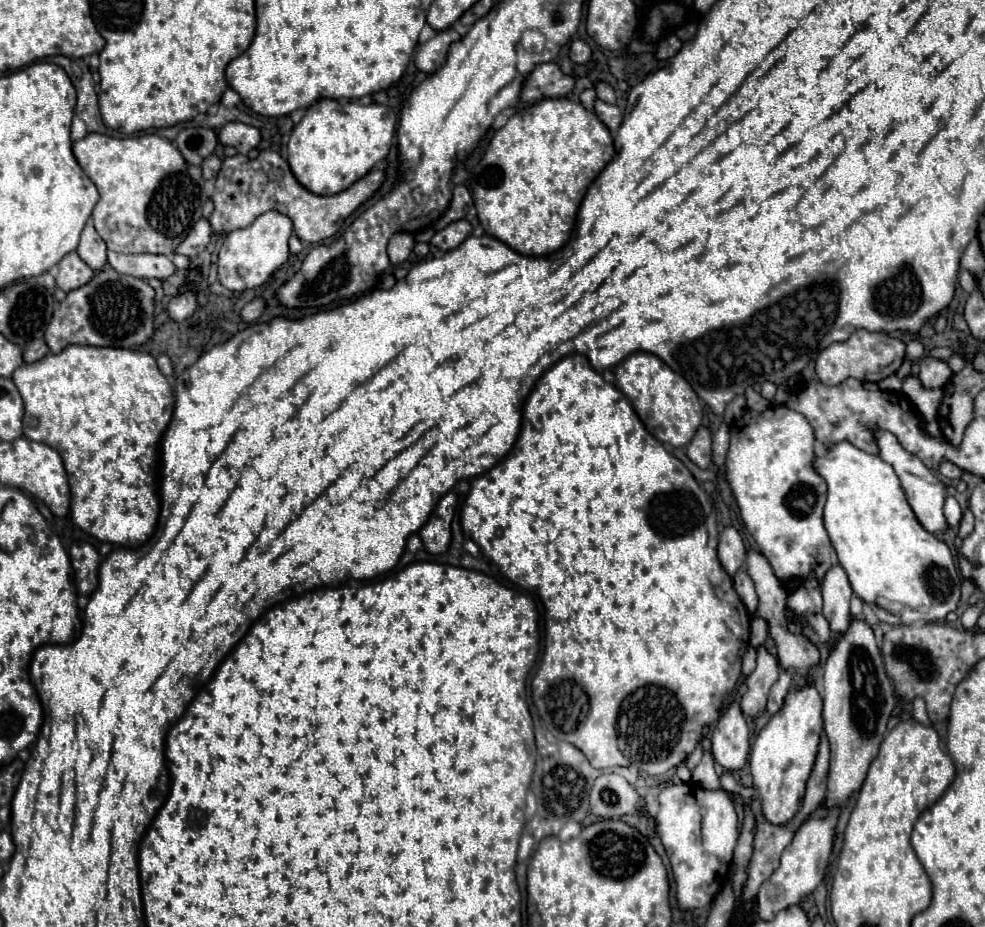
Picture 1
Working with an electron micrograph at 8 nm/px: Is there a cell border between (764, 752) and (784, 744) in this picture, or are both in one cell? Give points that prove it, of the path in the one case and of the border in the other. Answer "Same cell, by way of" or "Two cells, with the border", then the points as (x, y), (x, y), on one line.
Same cell, by way of (774, 754)

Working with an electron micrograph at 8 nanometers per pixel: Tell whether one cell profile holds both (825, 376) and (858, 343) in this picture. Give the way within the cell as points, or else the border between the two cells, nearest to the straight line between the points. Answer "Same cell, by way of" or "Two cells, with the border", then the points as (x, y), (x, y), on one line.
Same cell, by way of (832, 376)

